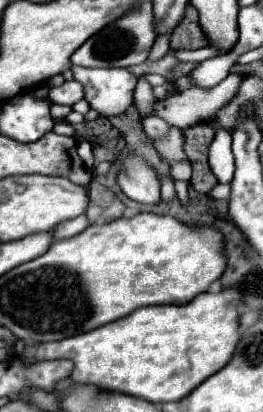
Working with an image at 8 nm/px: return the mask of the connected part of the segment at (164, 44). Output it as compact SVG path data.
M159 35L157 39L155 39L155 43L153 43L153 47L151 47L151 51L149 51L149 61L155 61L155 59L161 59L165 53L167 53L167 49L169 49L169 35Z

